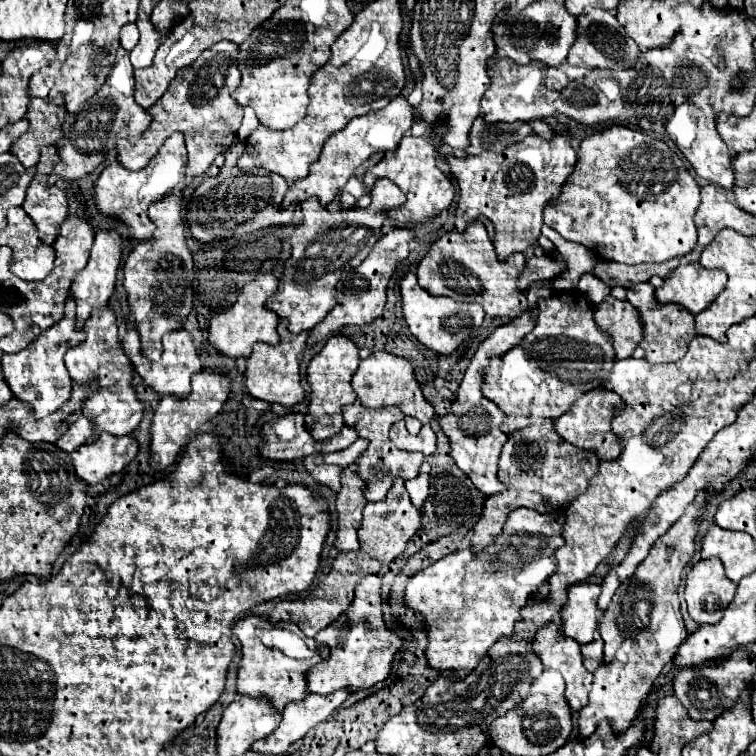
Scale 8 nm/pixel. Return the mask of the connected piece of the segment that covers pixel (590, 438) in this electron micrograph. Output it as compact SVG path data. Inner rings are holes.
M593 388L591 392L585 392L581 398L577 398L569 412L565 412L563 416L559 416L555 420L555 430L559 432L559 436L563 440L567 440L583 450L595 452L601 460L615 460L621 454L621 444L615 438L615 434L611 432L613 412L617 408L623 408L623 402L615 392L609 392L605 388Z

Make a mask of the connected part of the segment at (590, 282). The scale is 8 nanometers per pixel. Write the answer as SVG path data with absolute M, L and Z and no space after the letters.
M583 274L583 276L581 276L581 280L579 280L579 290L581 290L581 294L587 296L587 300L591 300L591 304L595 304L595 306L611 292L609 286L605 286L599 278L595 278L595 276L591 276L591 274Z

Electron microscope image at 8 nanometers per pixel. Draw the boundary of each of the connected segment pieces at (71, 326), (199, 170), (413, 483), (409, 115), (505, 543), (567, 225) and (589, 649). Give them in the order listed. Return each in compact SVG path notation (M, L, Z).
M69 298L65 304L65 316L61 322L57 322L49 330L39 330L37 340L31 342L25 350L21 350L17 354L3 354L3 376L5 376L7 384L11 386L13 396L17 400L23 400L25 404L29 404L31 414L37 420L59 410L71 398L73 382L65 368L63 356L71 346L79 344L81 340L85 340L85 332L75 330L75 302L73 302L73 298Z
M223 40L211 50L207 48L191 66L181 68L161 100L149 108L151 126L139 136L139 140L133 144L127 140L117 142L119 164L125 164L129 170L145 168L165 138L169 138L173 132L181 132L189 150L187 176L195 178L205 174L215 156L223 154L233 142L237 142L237 130L243 118L243 112L235 112L237 104L233 100L233 92L241 80L237 70L237 52L239 48L233 42Z
M419 474L417 478L407 480L405 488L407 488L409 496L411 496L411 502L417 508L421 508L423 502L425 502L425 498L427 498L427 494L429 494L429 474Z
M397 96L395 100L391 100L385 108L353 118L347 128L343 128L341 132L329 136L323 144L323 152L319 156L319 160L311 166L311 172L307 178L293 182L283 198L283 208L291 206L293 202L305 202L307 198L315 196L319 200L319 204L323 208L327 208L327 204L331 204L337 196L337 190L341 186L347 184L347 180L353 176L355 168L361 166L373 152L389 152L395 150L399 140L405 136L405 132L411 128L413 124L413 112L409 102L403 96Z
M517 508L509 514L503 532L477 556L473 556L471 550L453 552L409 578L403 604L423 616L423 628L429 636L425 656L427 664L433 670L451 672L451 680L463 680L469 672L477 668L479 660L497 640L513 634L513 626L521 620L519 612L523 606L527 606L527 598L531 596L531 592L537 592L557 568L555 550L565 544L561 536L563 522L563 512L537 514L535 510Z
M611 126L585 136L579 144L577 166L563 184L563 192L551 198L545 208L545 224L557 230L565 240L583 244L597 258L641 264L665 262L689 254L697 244L693 216L699 208L699 186L689 174L685 162L661 140L627 126Z
M593 640L587 646L581 646L583 652L583 666L589 672L595 672L603 660L603 640Z

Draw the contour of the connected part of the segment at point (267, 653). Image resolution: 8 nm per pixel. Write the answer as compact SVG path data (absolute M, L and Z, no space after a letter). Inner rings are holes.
M301 636L303 640L305 640L305 644L311 648L311 650L319 650L319 656L317 658L311 658L311 660L293 660L293 658L287 658L285 654L281 654L281 652L275 652L275 650L269 650L269 648L265 648L261 642L257 642L255 640L255 644L251 644L251 646L245 646L243 648L243 658L241 658L241 662L239 662L239 670L237 670L237 692L239 694L245 694L245 696L251 696L251 698L267 698L269 702L271 702L271 706L275 706L275 710L277 712L281 712L281 708L285 706L285 704L289 704L289 702L295 702L295 700L303 700L305 696L307 696L307 678L305 678L305 674L307 674L307 670L313 667L321 660L321 649L315 649L315 642L311 640L311 638L305 638L305 636Z

